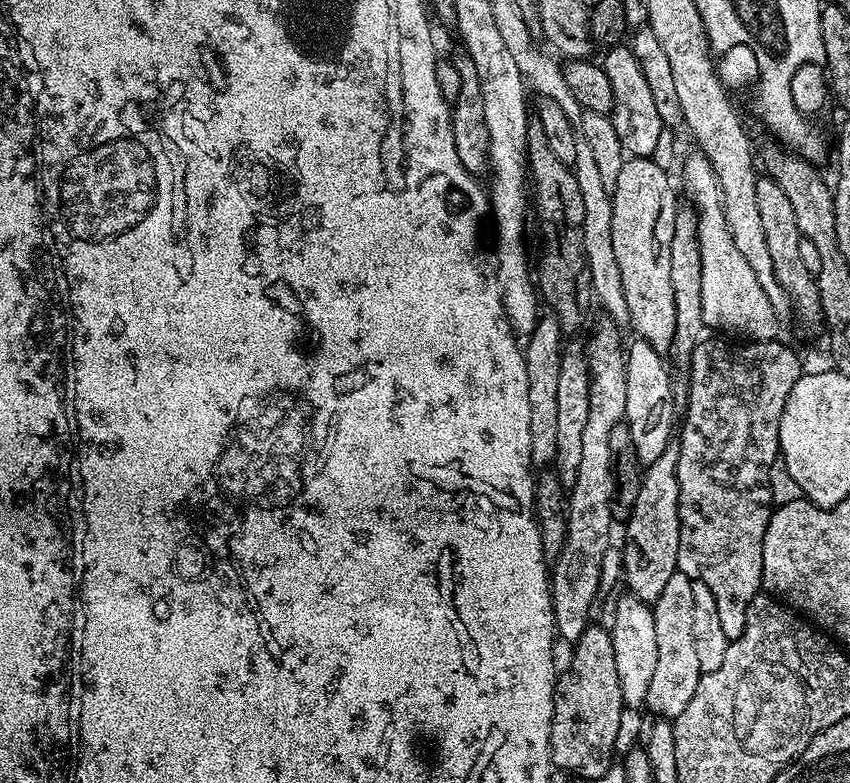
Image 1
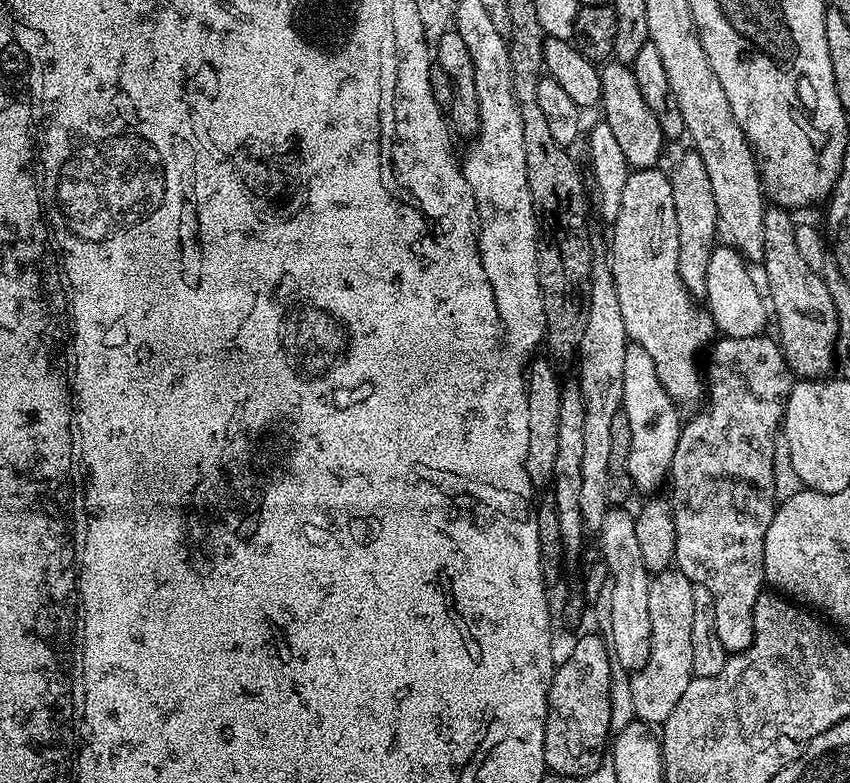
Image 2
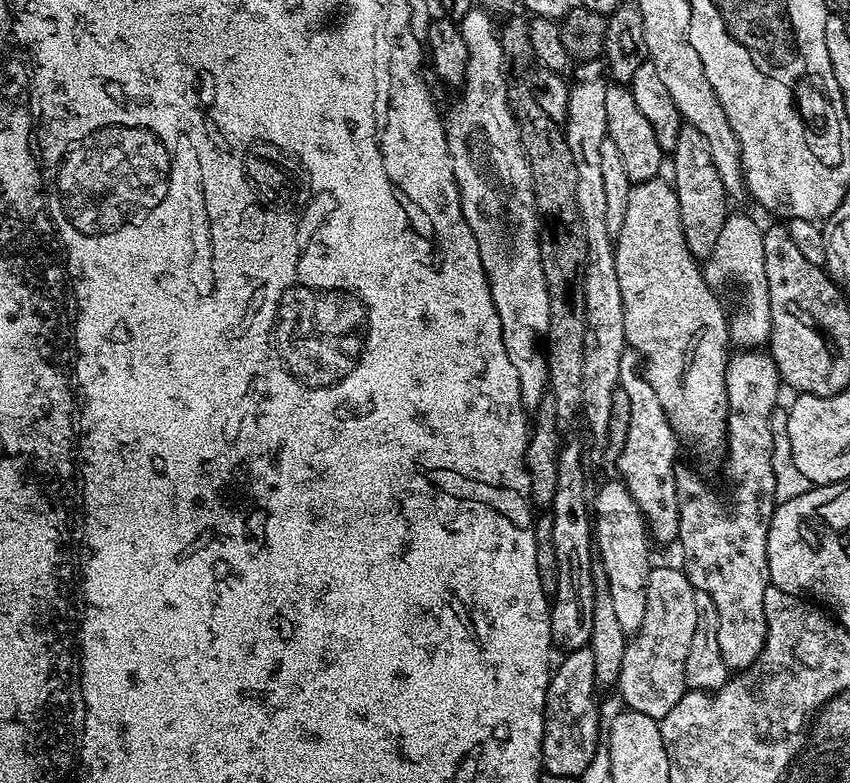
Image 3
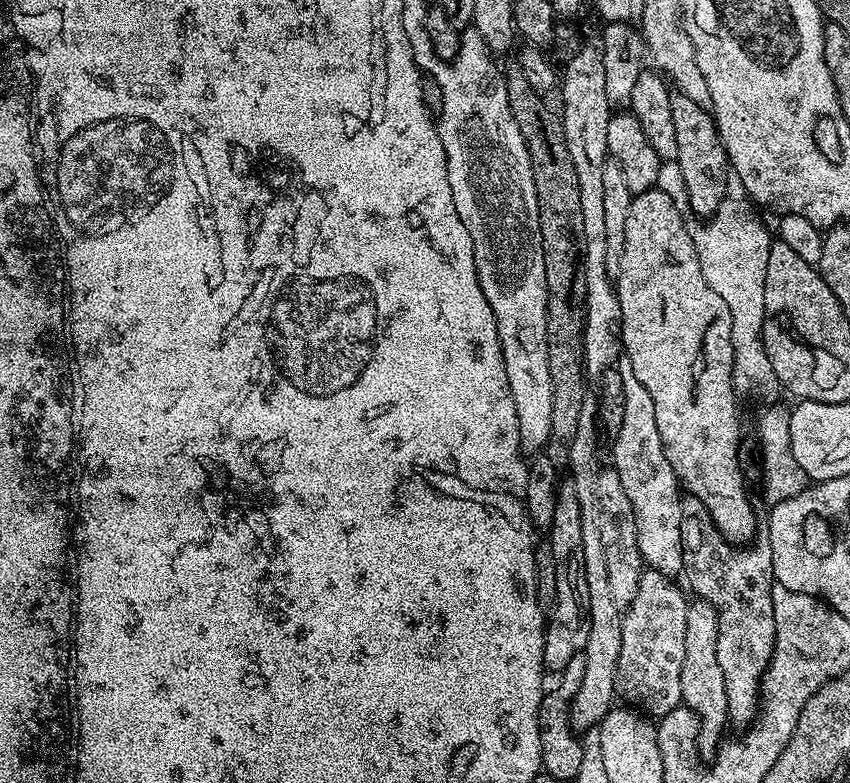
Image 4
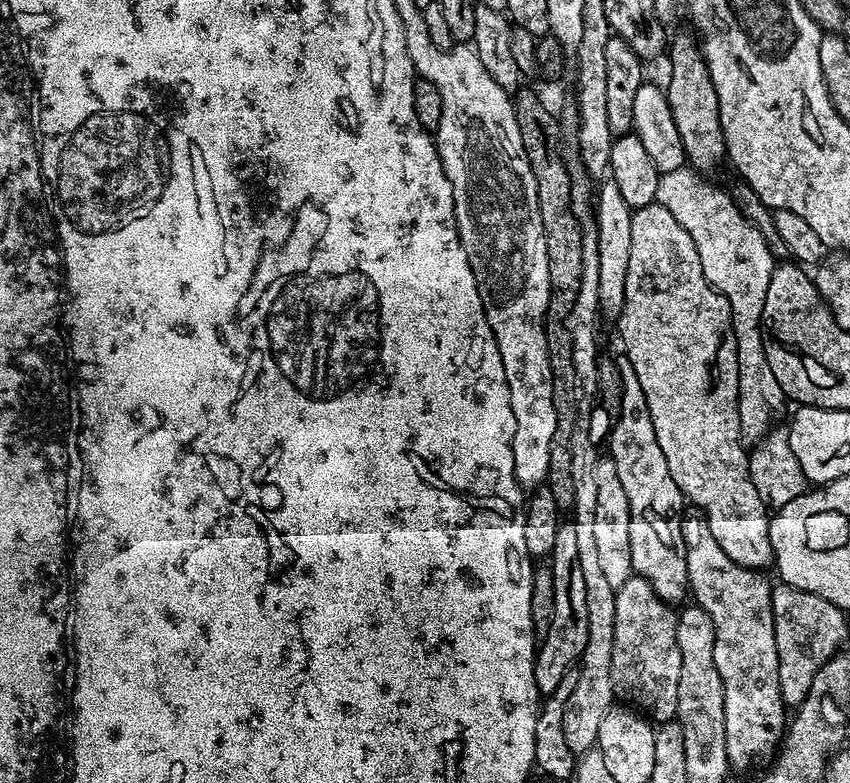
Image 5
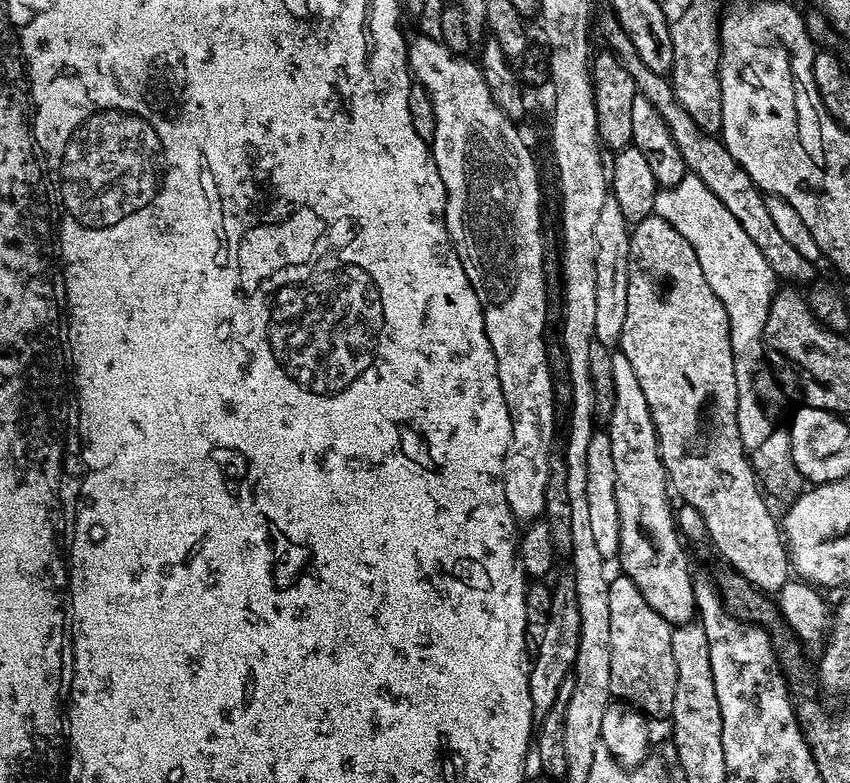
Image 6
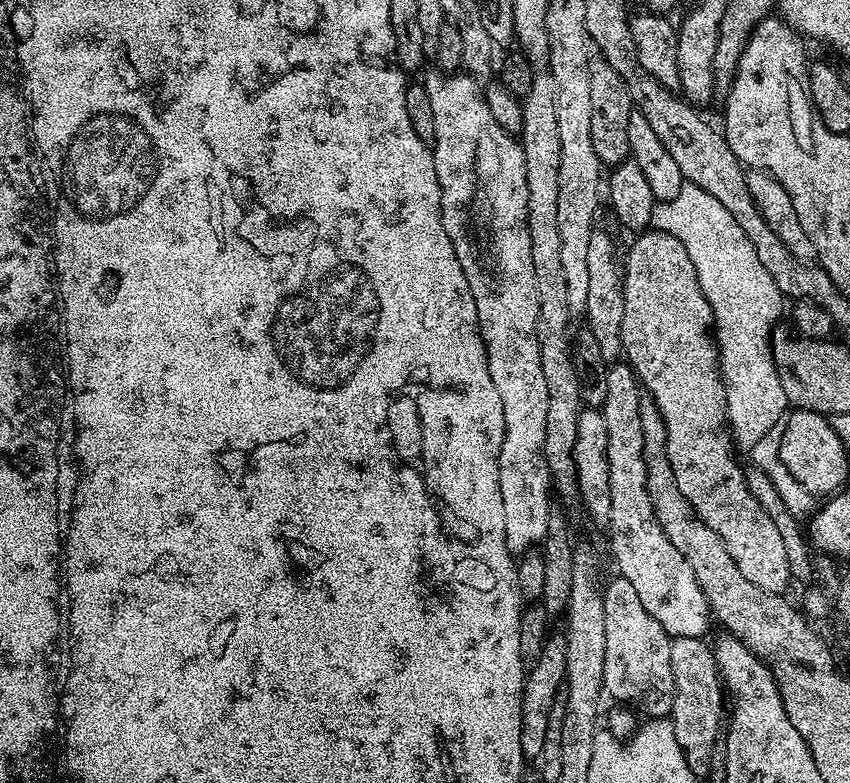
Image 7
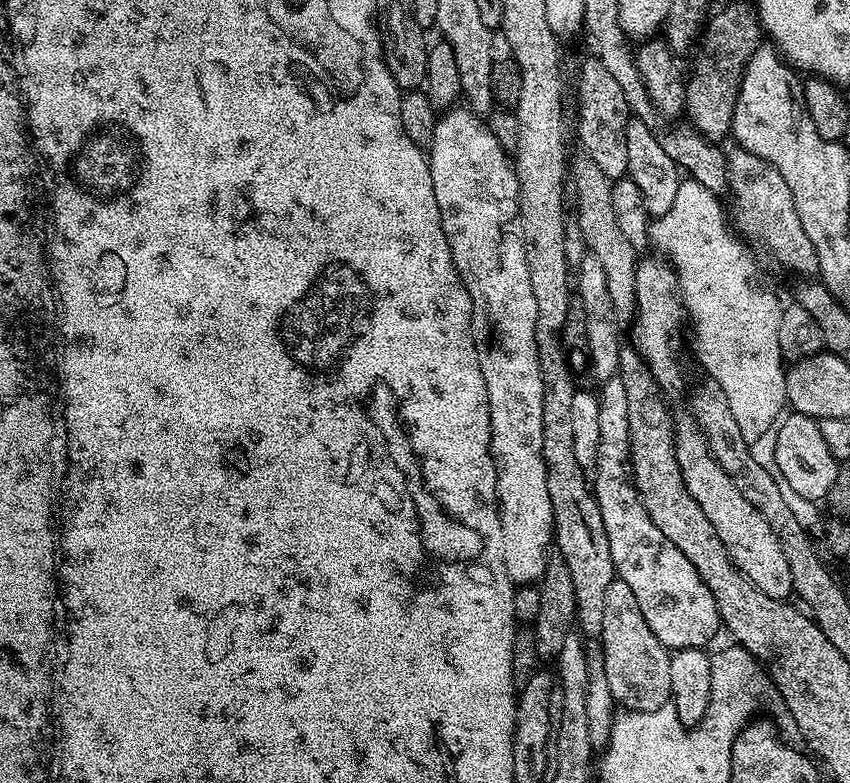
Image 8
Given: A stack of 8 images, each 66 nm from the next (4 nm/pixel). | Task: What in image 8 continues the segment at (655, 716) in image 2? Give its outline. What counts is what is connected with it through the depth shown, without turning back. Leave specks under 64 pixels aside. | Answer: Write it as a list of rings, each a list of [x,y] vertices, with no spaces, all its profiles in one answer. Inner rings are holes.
[[[619,578],[606,586],[606,606],[602,610],[602,634],[598,638],[604,658],[604,677],[613,701],[629,712],[656,712],[672,699],[669,649],[654,638],[654,630],[646,626],[634,590]]]

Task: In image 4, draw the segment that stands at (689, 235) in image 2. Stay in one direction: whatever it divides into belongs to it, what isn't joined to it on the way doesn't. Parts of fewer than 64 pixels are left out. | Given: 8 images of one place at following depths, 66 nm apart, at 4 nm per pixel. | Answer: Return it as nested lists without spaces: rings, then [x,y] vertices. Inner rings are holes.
[[[679,94],[672,97],[672,113],[678,137],[678,154],[674,163],[682,170],[682,178],[686,182],[688,208],[696,211],[701,218],[713,216],[729,195],[728,176],[730,180],[728,155],[716,129],[715,119],[707,107]]]

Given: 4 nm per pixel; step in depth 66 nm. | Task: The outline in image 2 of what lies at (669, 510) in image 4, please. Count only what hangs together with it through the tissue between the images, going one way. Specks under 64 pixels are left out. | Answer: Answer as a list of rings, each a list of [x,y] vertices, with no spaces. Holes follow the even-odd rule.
[[[629,343],[626,346],[626,374],[622,382],[624,402],[622,410],[630,422],[630,454],[628,455],[628,473],[632,479],[633,489],[640,488],[644,494],[652,494],[660,483],[669,479],[674,462],[674,446],[682,427],[676,401],[670,398],[668,391],[658,380],[658,370],[654,358],[642,350],[642,346]]]

